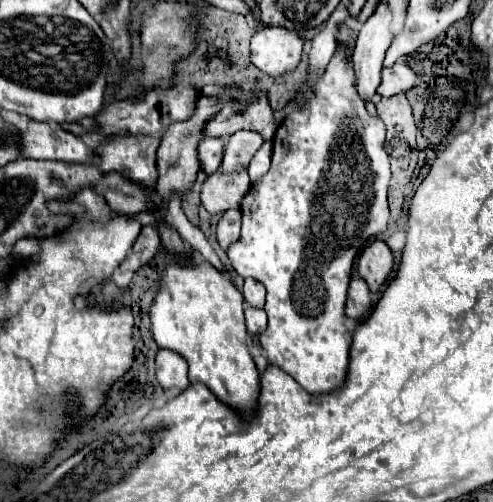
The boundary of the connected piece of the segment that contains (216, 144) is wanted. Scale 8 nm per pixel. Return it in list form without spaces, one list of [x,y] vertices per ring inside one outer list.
[[[203,138],[199,142],[201,172],[205,172],[209,176],[209,174],[213,174],[219,168],[219,164],[221,164],[221,150],[223,150],[223,142],[219,138]]]

